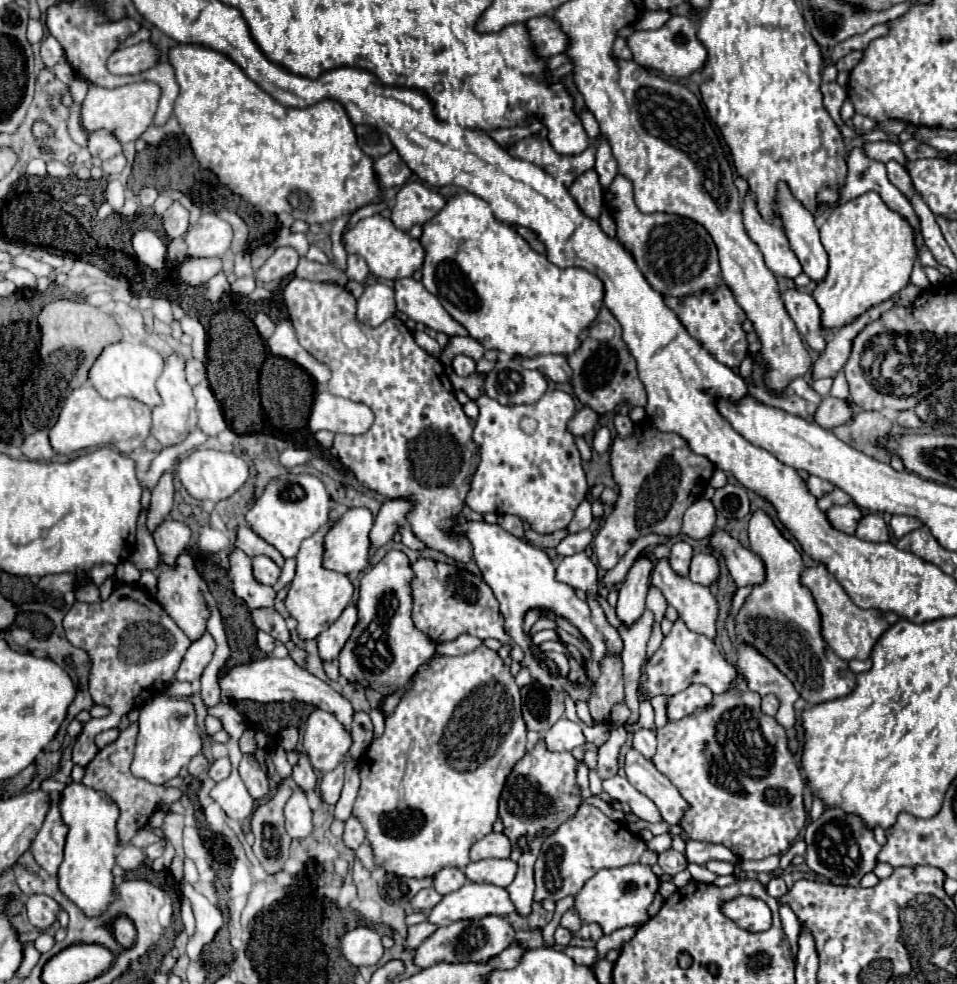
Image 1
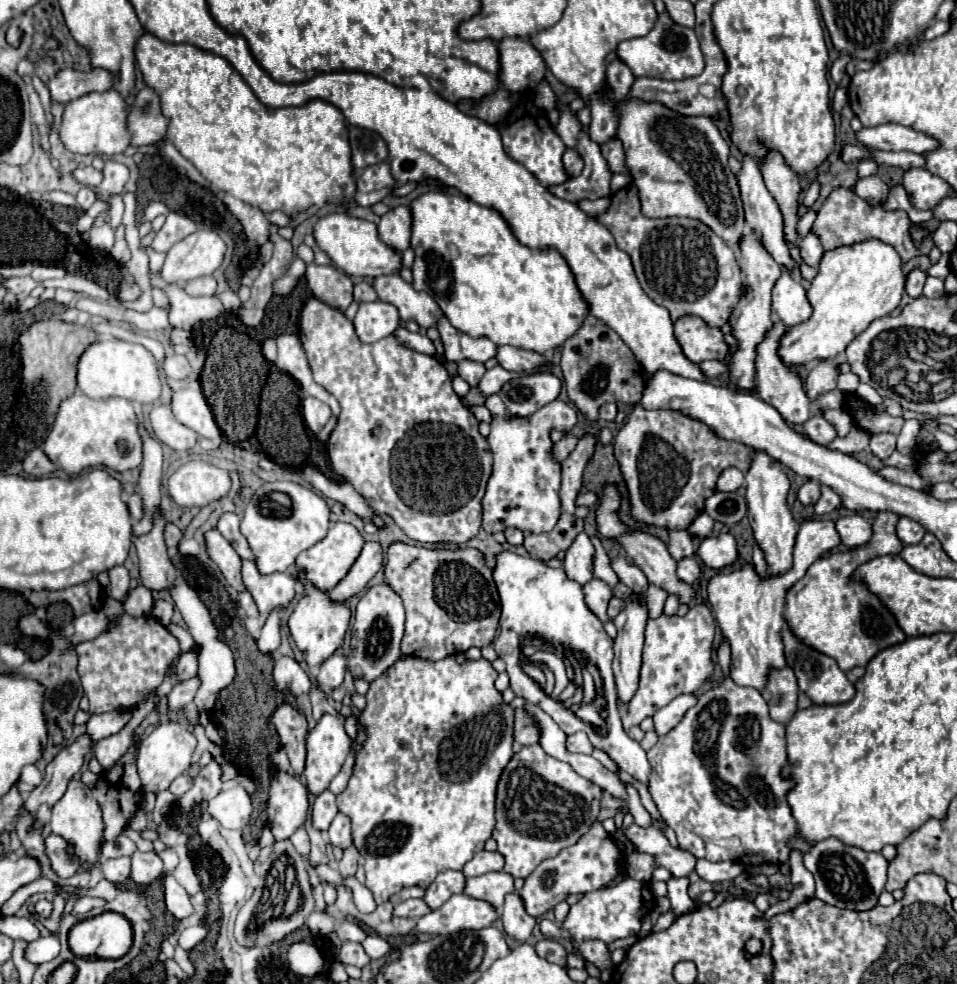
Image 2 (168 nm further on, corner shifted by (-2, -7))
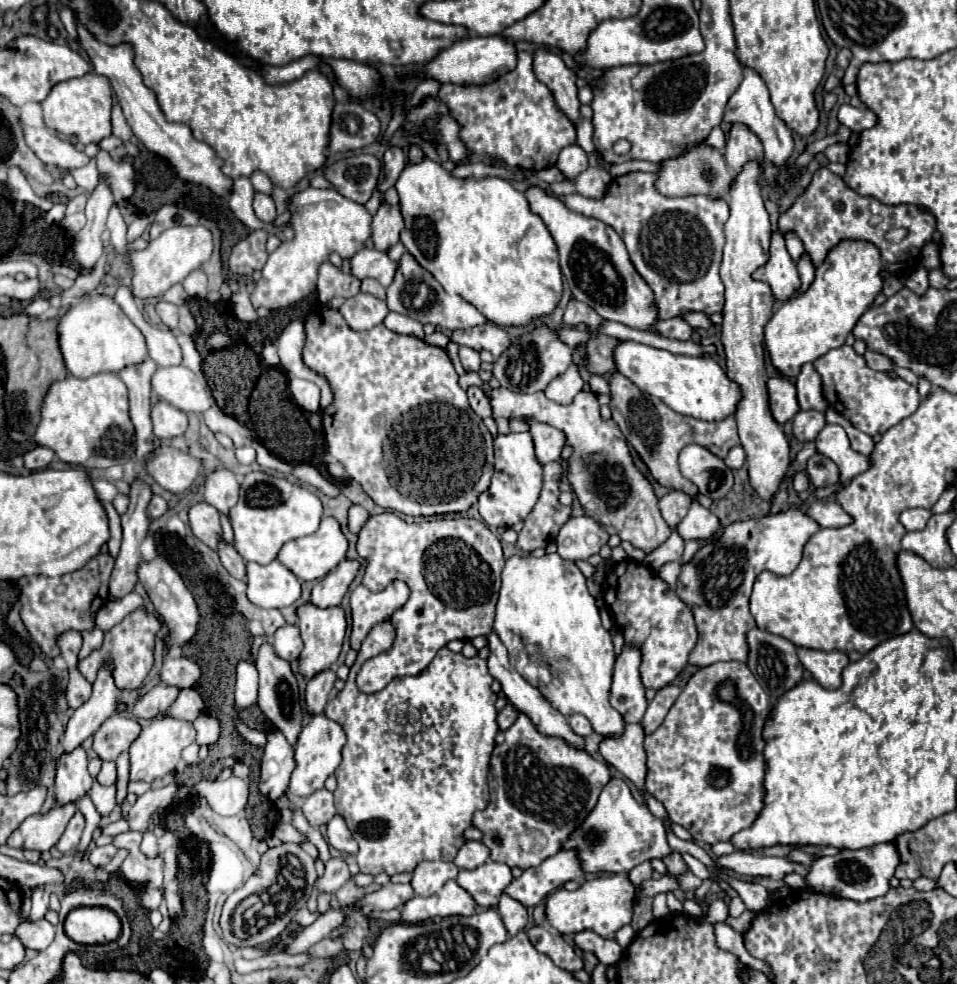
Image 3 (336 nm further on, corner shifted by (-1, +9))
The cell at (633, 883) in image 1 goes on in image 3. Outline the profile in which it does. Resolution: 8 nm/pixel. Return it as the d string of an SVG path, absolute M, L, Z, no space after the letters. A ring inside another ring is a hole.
M611 874L589 880L575 892L565 888L555 890L545 900L545 916L547 924L563 936L577 934L581 930L593 930L603 938L613 940L615 932L631 922L633 902L635 902L635 886L629 882L627 874Z

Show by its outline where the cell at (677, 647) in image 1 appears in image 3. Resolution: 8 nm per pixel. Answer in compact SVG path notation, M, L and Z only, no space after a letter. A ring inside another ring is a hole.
M633 560L611 566L603 586L603 598L613 612L615 626L623 632L625 644L641 652L641 676L645 688L663 688L671 684L687 664L689 652L697 642L697 628L691 610L651 568Z

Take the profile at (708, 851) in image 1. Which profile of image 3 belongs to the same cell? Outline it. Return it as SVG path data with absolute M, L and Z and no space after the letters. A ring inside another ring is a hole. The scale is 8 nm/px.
M613 778L601 790L601 796L595 808L587 814L587 820L571 832L571 836L561 844L563 848L571 848L579 856L579 864L583 864L585 872L629 872L651 858L663 858L671 854L667 844L667 832L663 820L655 818L647 804L639 802L625 780Z

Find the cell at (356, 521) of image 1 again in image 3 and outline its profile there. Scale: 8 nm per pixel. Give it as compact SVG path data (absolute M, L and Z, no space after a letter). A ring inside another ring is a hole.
M323 518L319 524L319 530L315 534L295 538L295 540L289 540L287 544L283 544L277 560L283 566L287 566L301 582L305 582L305 580L323 578L327 572L331 572L345 558L345 552L347 552L347 540L345 540L337 520L335 518Z

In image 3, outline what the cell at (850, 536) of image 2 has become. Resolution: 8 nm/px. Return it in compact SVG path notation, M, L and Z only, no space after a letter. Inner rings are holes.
M813 502L807 506L807 516L811 516L811 520L815 520L821 528L841 528L851 524L851 516L835 502Z

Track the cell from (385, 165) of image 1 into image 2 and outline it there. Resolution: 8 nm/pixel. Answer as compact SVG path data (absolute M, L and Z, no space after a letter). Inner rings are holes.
M374 164L372 168L366 168L358 178L358 192L354 196L354 202L360 206L372 206L376 202L382 202L394 188L396 180L392 176L390 164Z

